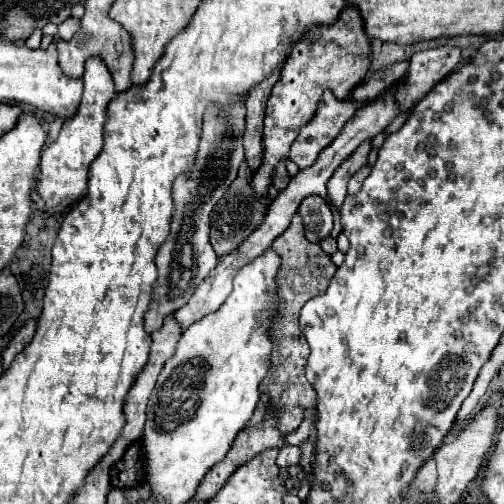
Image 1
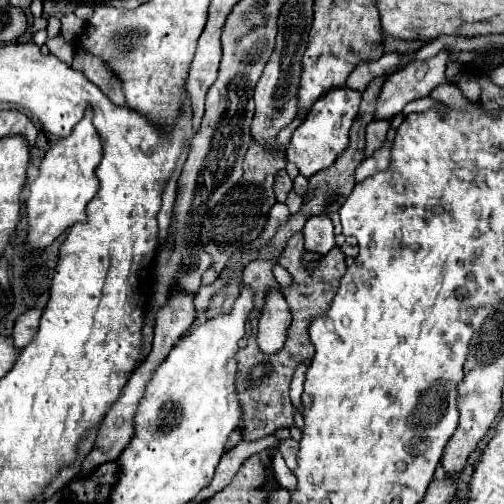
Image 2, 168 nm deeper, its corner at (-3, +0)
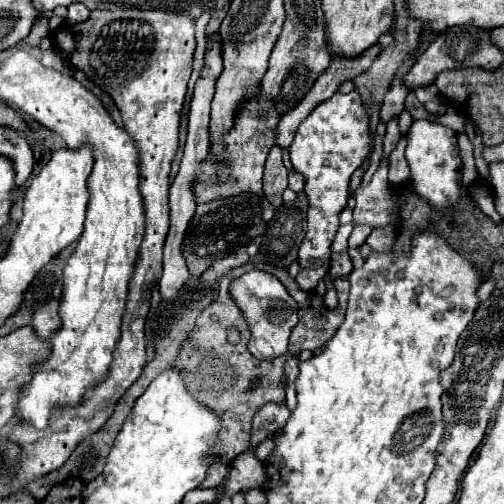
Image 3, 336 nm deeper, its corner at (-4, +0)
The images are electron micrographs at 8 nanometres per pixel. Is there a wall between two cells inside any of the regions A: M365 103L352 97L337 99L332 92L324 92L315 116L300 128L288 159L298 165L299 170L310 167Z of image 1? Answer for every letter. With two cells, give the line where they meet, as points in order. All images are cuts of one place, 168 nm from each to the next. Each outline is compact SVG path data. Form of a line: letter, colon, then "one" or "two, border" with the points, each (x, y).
A: one

